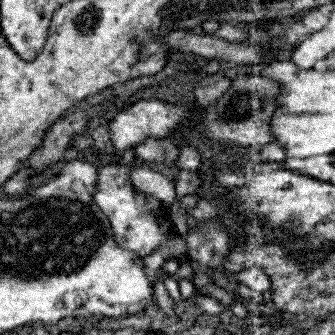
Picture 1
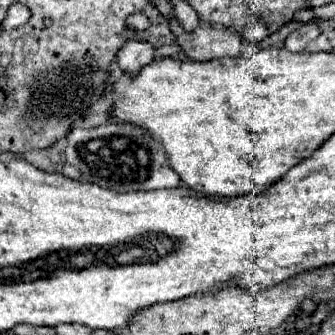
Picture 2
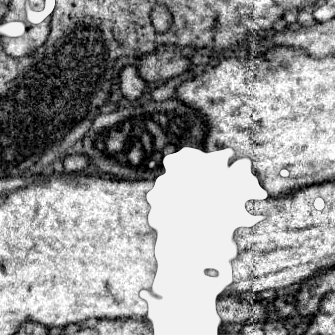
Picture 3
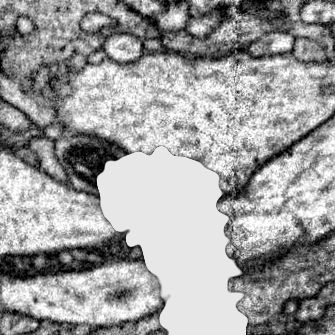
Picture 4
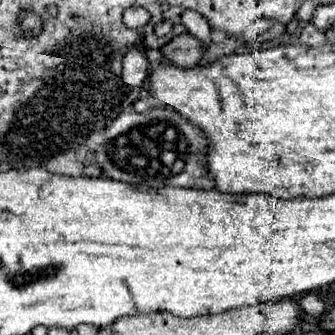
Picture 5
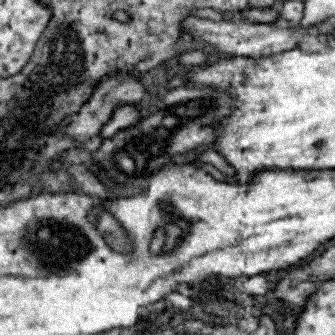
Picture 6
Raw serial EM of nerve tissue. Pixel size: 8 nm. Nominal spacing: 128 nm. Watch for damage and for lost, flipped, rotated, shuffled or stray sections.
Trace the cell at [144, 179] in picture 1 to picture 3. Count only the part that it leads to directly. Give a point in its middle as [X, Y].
[133, 87]

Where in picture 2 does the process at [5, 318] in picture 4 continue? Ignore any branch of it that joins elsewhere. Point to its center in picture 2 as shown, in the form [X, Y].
[28, 332]

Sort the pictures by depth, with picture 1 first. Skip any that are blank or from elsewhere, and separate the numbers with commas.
1, 6, 3, 5, 2, 4

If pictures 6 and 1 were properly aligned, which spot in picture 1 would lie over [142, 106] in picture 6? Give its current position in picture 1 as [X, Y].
[160, 97]

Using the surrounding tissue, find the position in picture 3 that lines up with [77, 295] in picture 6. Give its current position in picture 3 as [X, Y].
[86, 279]

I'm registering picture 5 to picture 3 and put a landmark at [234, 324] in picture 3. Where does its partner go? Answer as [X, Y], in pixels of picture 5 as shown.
[250, 330]

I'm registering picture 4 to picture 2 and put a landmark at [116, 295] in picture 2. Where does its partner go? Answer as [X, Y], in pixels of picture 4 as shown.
[95, 293]

